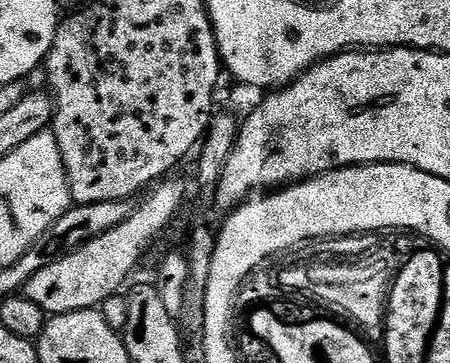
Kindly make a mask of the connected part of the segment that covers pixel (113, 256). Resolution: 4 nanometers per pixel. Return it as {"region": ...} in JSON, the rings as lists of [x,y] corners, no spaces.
{"region":[[[173,179],[156,182],[140,198],[141,205],[139,201],[133,214],[123,219],[119,227],[111,227],[111,231],[83,243],[73,253],[68,253],[63,259],[43,267],[43,271],[31,275],[25,284],[23,296],[31,299],[31,303],[35,303],[35,307],[47,315],[97,309],[103,299],[118,296],[126,288],[125,280],[132,275],[133,268],[140,263],[149,244],[164,231],[181,207],[185,189],[179,182],[169,180]]]}

